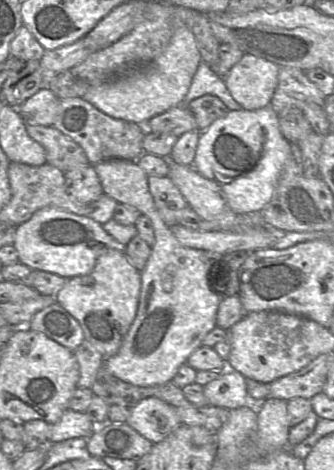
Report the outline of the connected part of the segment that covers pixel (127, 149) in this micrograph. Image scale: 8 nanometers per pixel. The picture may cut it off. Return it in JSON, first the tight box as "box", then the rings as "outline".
{"box":[53,98,145,165],"outline":[[[83,98],[60,99],[58,115],[53,126],[78,143],[93,165],[110,159],[137,161],[144,153],[145,127],[142,124],[113,118]]]}

